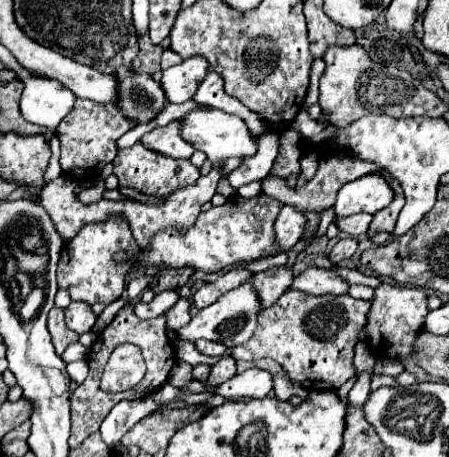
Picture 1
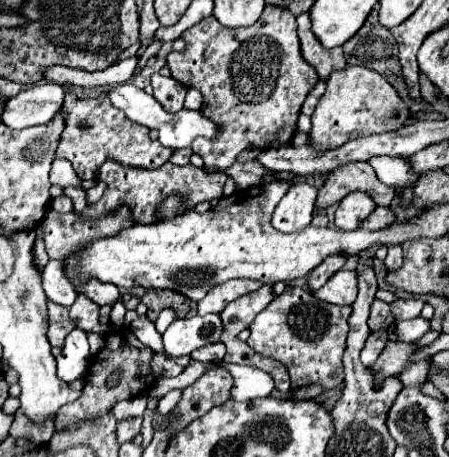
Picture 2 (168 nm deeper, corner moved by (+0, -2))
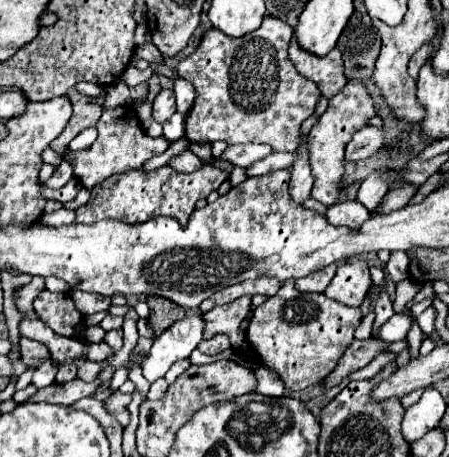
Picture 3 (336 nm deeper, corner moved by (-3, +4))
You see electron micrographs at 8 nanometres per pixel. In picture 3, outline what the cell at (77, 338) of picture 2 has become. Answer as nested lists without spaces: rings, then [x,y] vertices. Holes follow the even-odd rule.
[[[48,359],[48,361],[44,361],[44,363],[34,371],[34,375],[32,375],[32,385],[34,385],[36,389],[42,389],[42,387],[46,387],[46,385],[50,385],[50,383],[54,381],[56,373],[58,373],[58,363],[52,361],[52,359]]]

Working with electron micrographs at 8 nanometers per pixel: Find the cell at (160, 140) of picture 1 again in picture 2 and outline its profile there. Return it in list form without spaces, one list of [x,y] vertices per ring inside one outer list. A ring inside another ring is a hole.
[[[67,91],[63,103],[63,119],[65,119],[65,129],[57,145],[57,157],[65,157],[67,161],[71,161],[75,173],[83,181],[95,179],[99,167],[109,159],[117,159],[119,163],[131,167],[157,169],[165,161],[169,161],[171,155],[175,153],[175,149],[163,147],[157,139],[153,141],[149,137],[147,127],[139,123],[131,123],[121,111],[113,109],[109,99],[105,97],[79,99],[73,91]]]

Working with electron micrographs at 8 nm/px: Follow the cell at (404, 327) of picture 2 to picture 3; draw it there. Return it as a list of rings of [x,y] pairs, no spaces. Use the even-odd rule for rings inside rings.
[[[404,313],[404,315],[392,315],[380,329],[378,329],[378,335],[376,339],[378,341],[384,341],[384,343],[392,343],[392,341],[402,341],[408,331],[410,331],[410,315]]]

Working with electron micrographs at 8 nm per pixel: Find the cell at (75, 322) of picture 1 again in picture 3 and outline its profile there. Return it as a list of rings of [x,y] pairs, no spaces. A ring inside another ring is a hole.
[[[72,289],[72,291],[70,291],[70,297],[74,299],[76,309],[78,309],[82,315],[92,315],[92,313],[96,313],[96,311],[108,311],[108,307],[112,305],[110,297],[102,297],[102,295],[94,295],[94,293],[78,291],[78,289]]]

